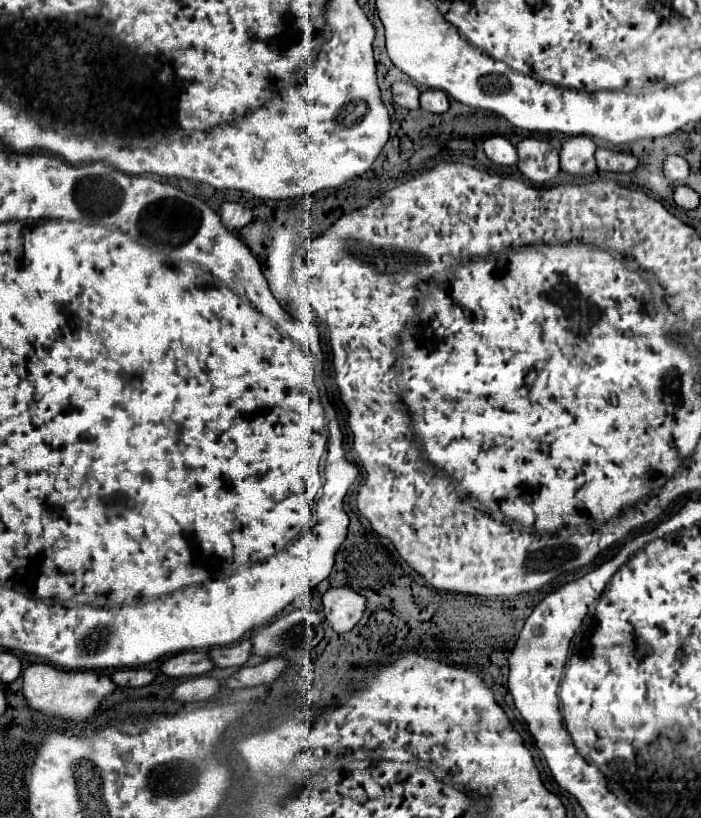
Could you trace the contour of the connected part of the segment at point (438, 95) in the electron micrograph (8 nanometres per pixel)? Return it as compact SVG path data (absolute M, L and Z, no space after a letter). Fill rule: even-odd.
M424 91L420 95L420 105L424 111L430 111L430 113L446 113L450 107L450 101L444 91Z

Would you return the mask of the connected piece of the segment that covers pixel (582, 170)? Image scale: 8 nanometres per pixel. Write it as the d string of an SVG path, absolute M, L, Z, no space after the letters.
M574 137L566 139L560 151L560 167L572 175L588 175L596 171L596 145L590 137Z

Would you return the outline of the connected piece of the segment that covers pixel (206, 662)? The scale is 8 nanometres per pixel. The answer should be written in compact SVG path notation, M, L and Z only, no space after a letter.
M184 651L184 653L172 655L160 665L160 671L168 677L204 675L214 667L206 655L208 655L206 651Z

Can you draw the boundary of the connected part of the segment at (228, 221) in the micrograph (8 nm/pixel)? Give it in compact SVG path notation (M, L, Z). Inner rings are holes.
M224 203L220 207L220 217L230 231L238 231L252 221L252 211L242 207L240 203Z

